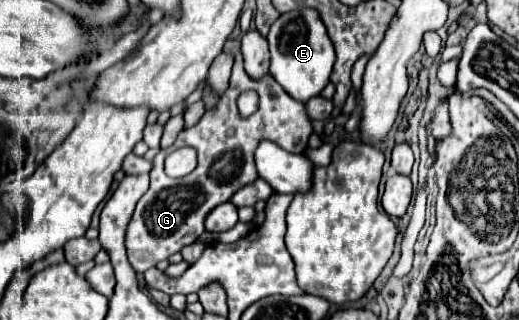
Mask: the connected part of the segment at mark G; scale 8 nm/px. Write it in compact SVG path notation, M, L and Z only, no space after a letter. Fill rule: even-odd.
M228 40L224 44L224 52L234 56L228 90L220 96L218 104L200 118L198 124L194 124L192 128L184 128L178 134L176 142L170 148L160 150L152 160L154 166L150 170L150 188L136 204L136 210L126 226L126 256L136 272L146 272L160 260L166 260L188 244L194 244L194 240L204 232L204 220L208 212L218 204L228 202L238 188L256 180L254 150L258 148L260 140L272 140L280 148L296 154L304 154L308 148L312 124L308 116L304 116L304 104L288 96L280 88L280 84L272 80L270 74L258 80L250 78L244 70L238 40ZM244 90L256 90L260 96L258 112L248 118L242 118L236 108L236 98ZM182 146L192 146L200 152L198 166L194 168L194 172L180 178L178 182L170 182L170 178L164 174L164 158L168 156L168 152Z

